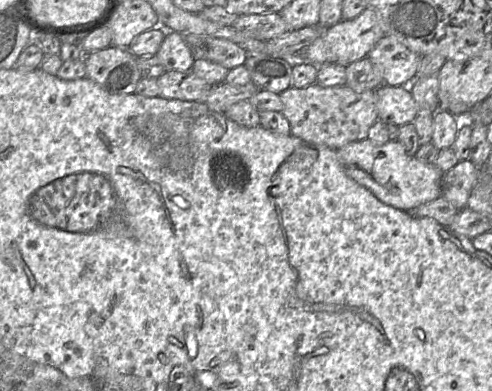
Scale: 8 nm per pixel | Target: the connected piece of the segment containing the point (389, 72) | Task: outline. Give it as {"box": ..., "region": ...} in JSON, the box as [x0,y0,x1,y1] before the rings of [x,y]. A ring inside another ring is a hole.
{"box":[366,36,422,86],"region":[[[395,36],[381,38],[366,57],[378,68],[384,84],[390,86],[410,85],[422,58]]]}

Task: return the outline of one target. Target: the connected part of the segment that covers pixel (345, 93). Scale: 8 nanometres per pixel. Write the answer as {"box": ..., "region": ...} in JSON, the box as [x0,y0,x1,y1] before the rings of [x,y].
{"box":[279,82,378,150],"region":[[[315,82],[304,88],[290,86],[279,96],[283,104],[281,113],[290,124],[291,134],[310,144],[337,150],[348,143],[368,138],[370,127],[378,120],[375,90],[356,92],[347,85],[325,87]]]}

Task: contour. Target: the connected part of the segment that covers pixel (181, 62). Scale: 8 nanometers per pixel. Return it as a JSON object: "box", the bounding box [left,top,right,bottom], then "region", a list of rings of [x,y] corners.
{"box":[155,31,195,71],"region":[[[176,31],[166,32],[155,55],[166,71],[189,71],[195,61],[183,34]]]}

